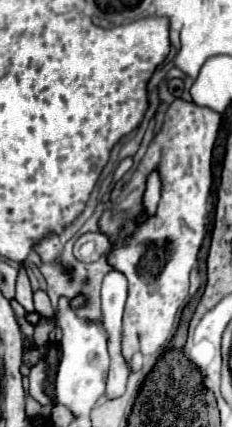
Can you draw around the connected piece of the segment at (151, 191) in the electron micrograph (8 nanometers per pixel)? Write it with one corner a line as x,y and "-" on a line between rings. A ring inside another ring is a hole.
151,174
151,178
147,180
147,194
143,196
143,206
147,206
147,210
155,210
157,202
159,202
159,178

